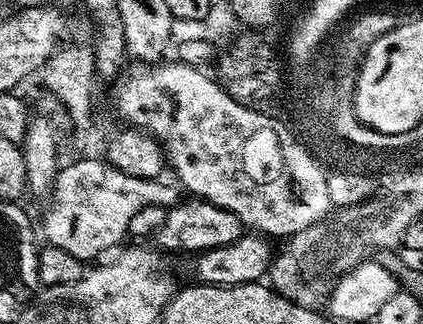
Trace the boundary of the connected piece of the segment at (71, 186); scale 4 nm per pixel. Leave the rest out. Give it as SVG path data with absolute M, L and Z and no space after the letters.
M75 159L72 165L64 164L57 174L49 200L46 202L47 210L43 213L42 236L43 233L47 236L46 244L61 247L61 251L69 251L69 255L77 255L77 259L81 259L84 263L94 262L96 260L94 257L98 253L113 248L122 237L128 236L129 219L133 219L133 215L137 215L141 207L160 205L162 209L168 210L172 205L179 204L180 186L175 183L166 185L165 182L163 179L137 179L133 175L125 175L125 171L117 171L117 167L113 167L106 159Z

